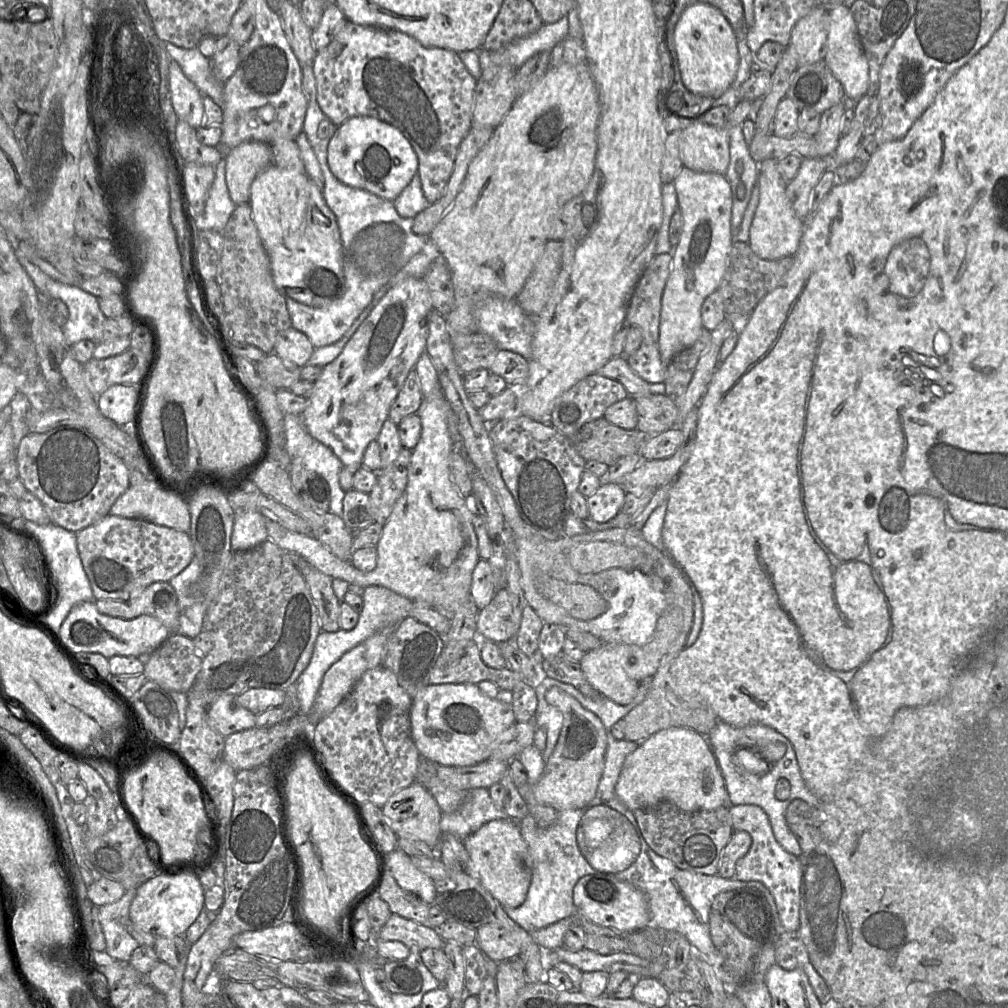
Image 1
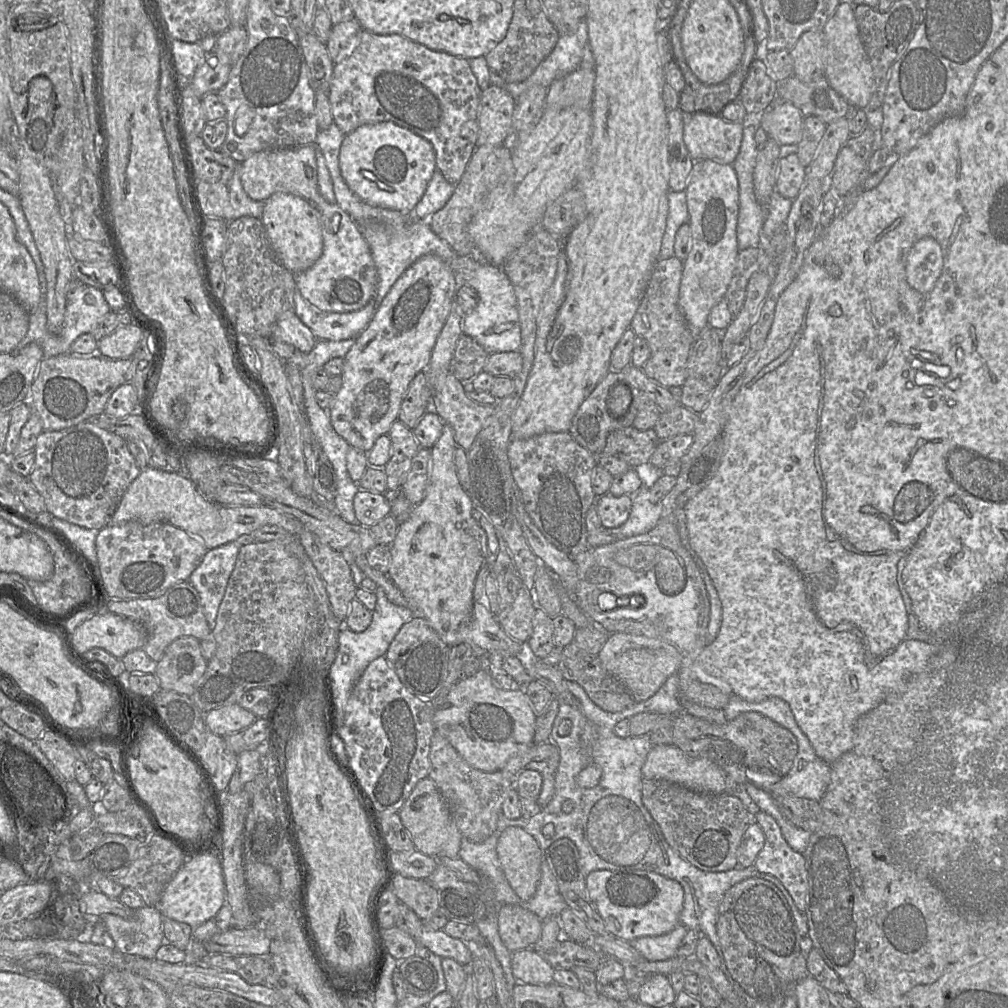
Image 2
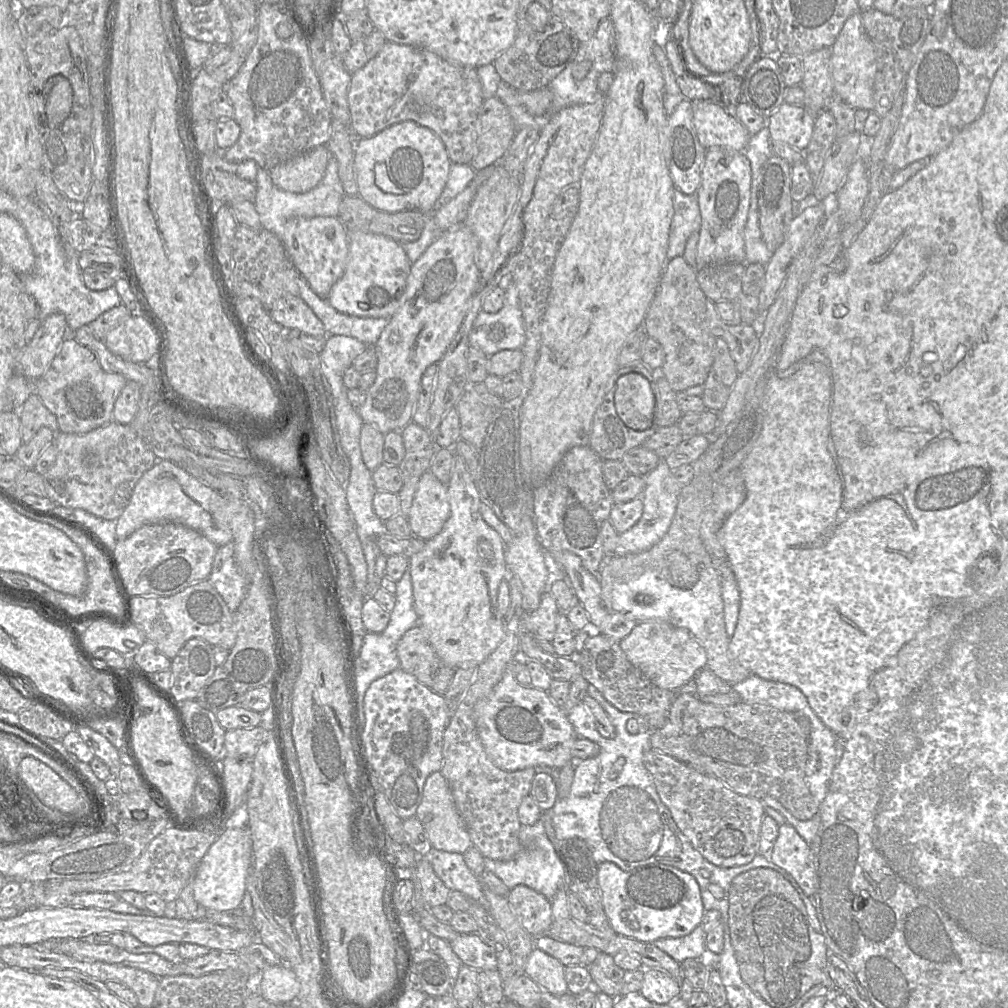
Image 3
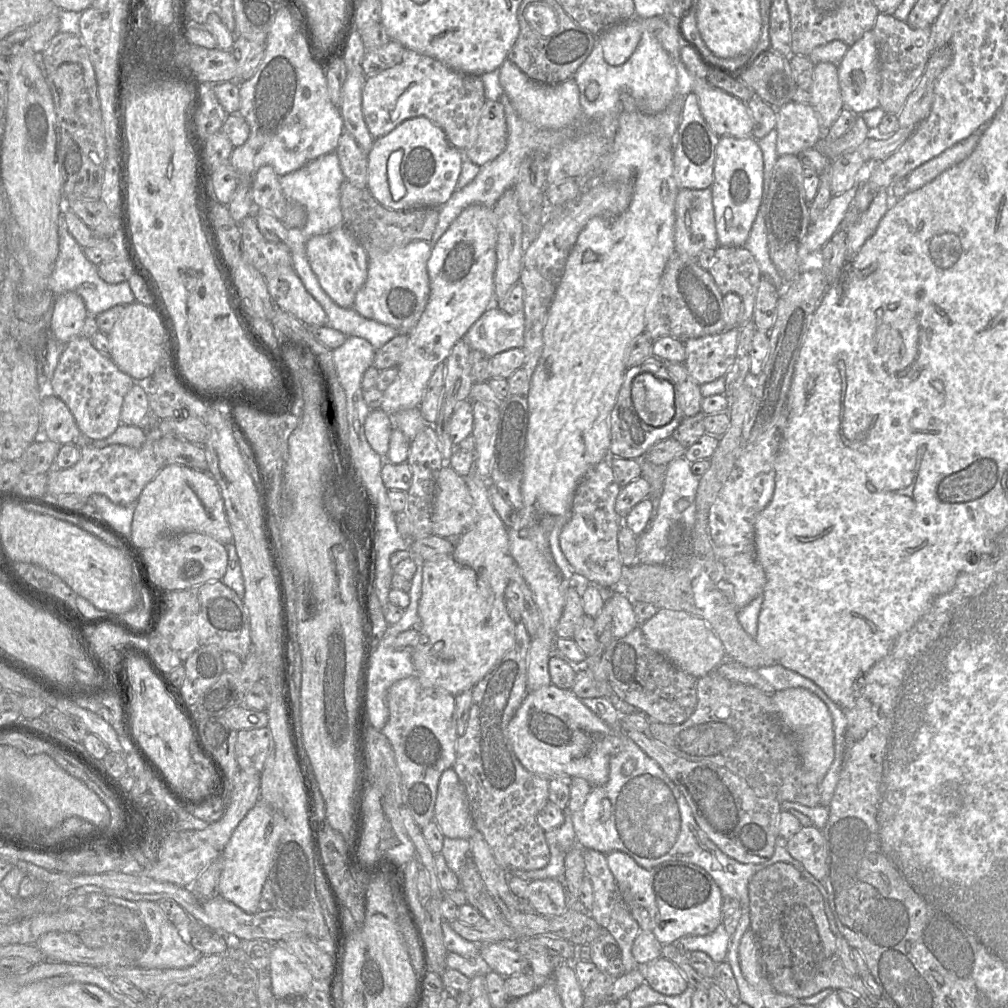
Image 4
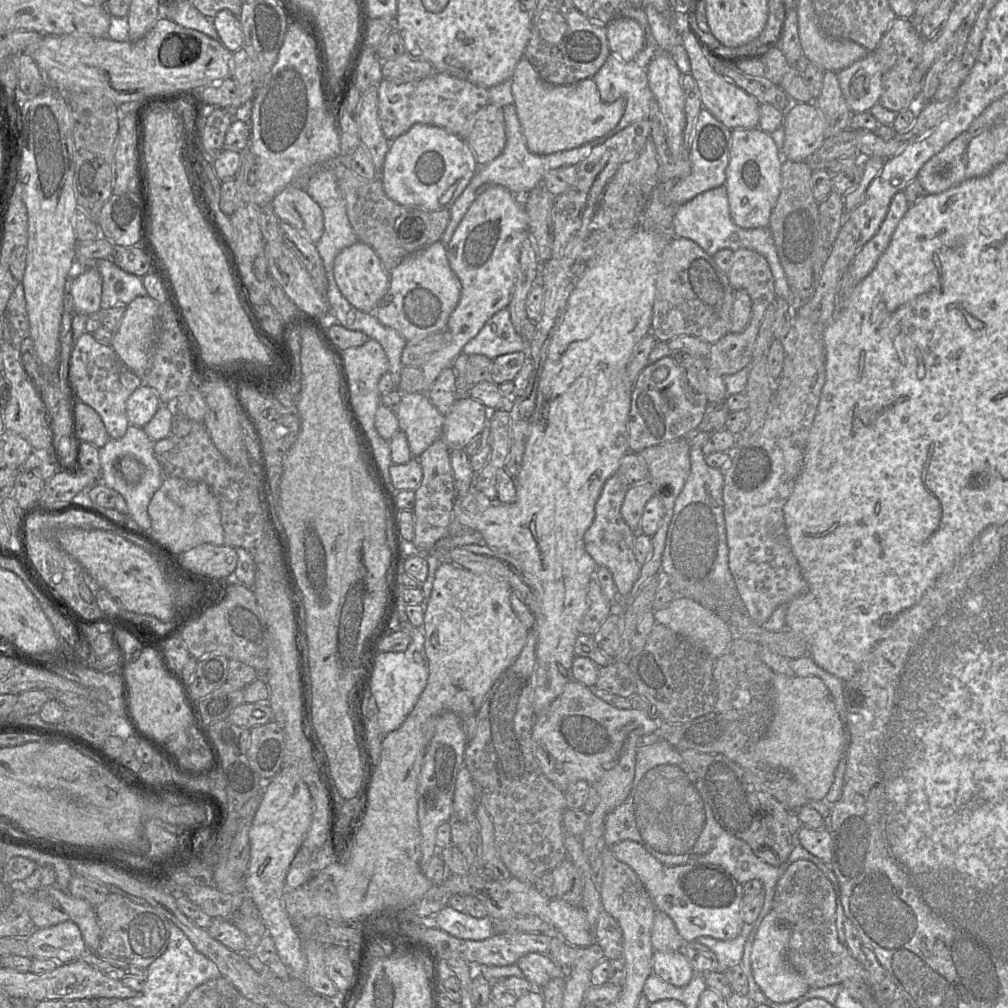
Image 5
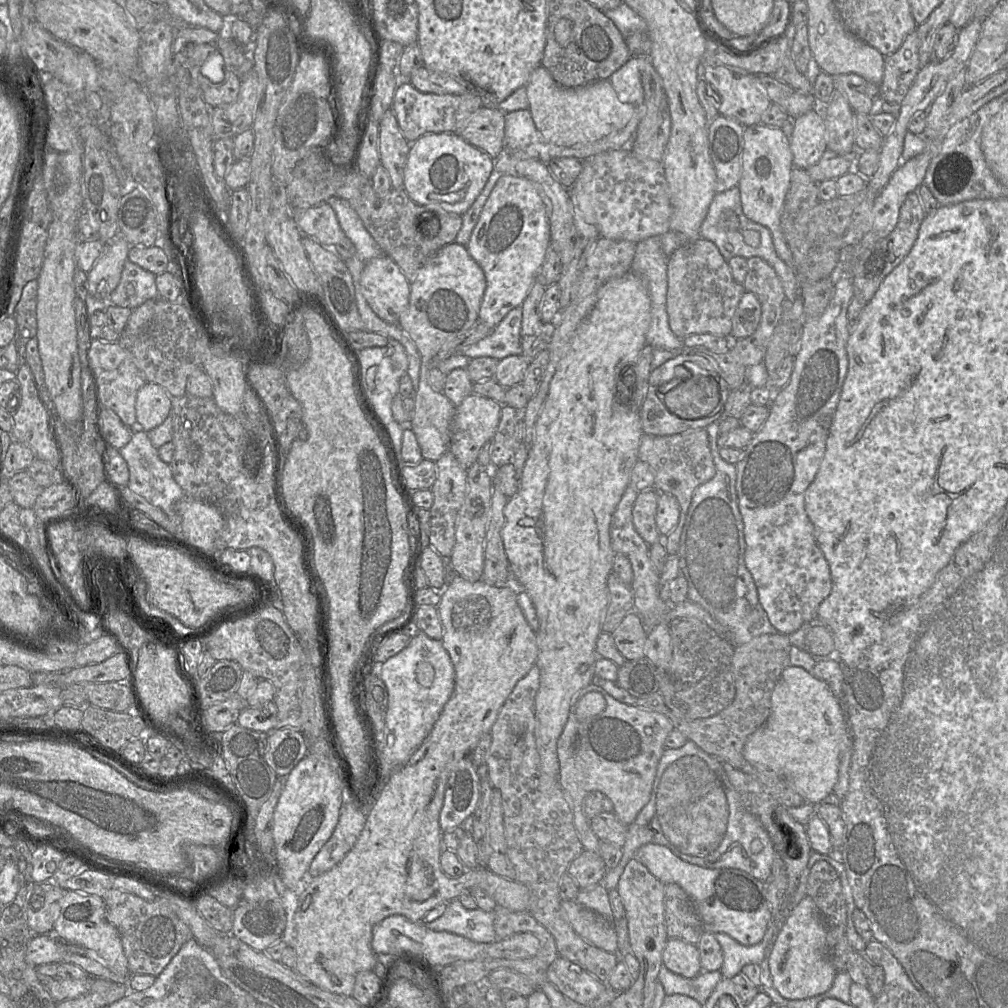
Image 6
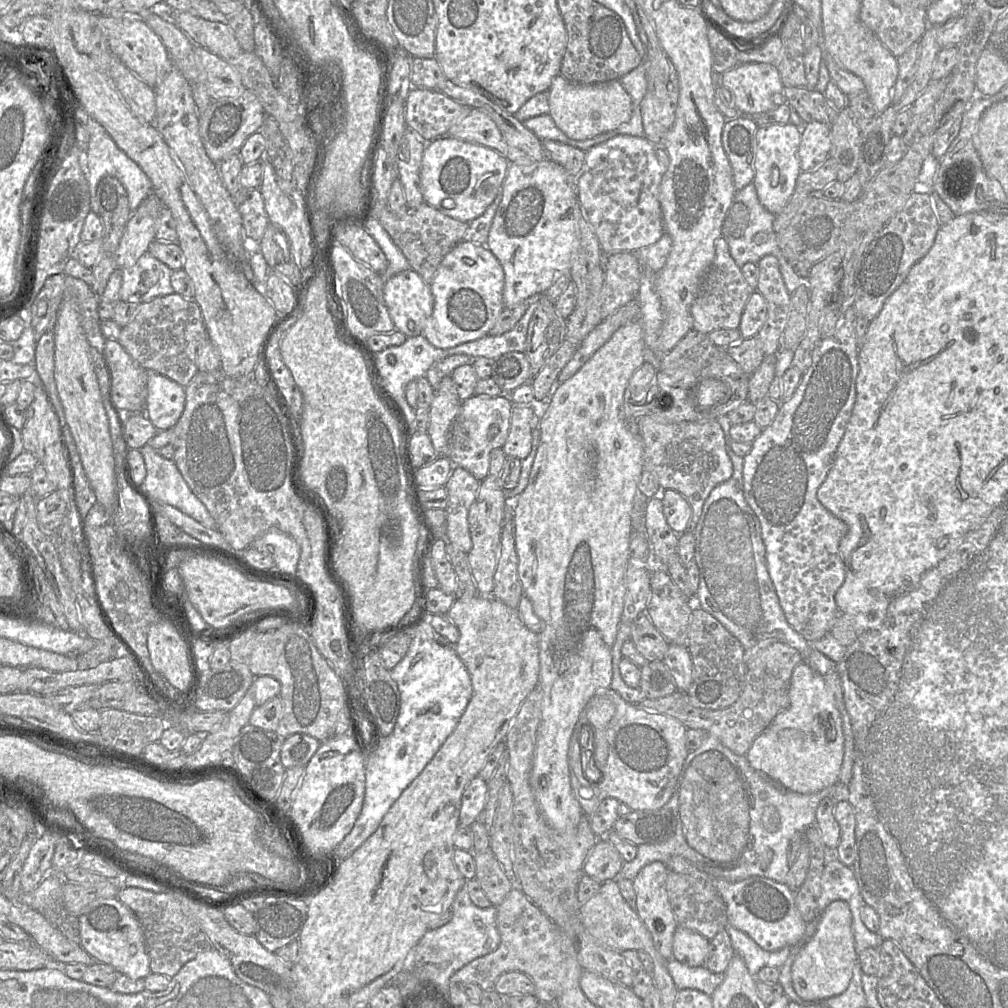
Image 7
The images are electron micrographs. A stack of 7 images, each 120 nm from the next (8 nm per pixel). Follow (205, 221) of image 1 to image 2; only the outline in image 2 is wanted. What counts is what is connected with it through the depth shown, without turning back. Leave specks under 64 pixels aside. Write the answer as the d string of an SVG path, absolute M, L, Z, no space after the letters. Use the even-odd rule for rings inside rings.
M239 165L226 185L229 189L230 204L224 210L224 219L228 223L242 216L261 217L264 201L253 200L245 192L240 180Z

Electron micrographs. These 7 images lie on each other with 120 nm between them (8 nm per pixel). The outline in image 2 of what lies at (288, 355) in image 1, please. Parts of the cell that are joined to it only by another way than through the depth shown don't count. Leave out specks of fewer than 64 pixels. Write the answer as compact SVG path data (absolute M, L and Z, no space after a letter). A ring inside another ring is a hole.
M295 312L284 313L273 326L272 342L284 342L303 353L309 353L317 339Z

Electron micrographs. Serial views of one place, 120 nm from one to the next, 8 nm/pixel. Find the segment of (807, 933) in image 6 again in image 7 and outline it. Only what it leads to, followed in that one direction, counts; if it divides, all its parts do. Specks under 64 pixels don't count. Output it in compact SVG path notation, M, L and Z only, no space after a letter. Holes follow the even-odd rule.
M846 902L830 903L819 918L813 935L794 948L791 980L796 994L805 1002L821 1002L842 994L849 986L857 962L852 916Z

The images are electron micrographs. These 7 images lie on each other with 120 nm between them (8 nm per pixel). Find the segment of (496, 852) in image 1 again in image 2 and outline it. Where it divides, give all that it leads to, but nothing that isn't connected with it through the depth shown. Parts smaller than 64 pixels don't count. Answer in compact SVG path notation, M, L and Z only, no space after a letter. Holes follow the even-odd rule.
M508 826L498 834L496 851L515 894L521 902L529 901L541 877L543 853L537 841L522 828Z

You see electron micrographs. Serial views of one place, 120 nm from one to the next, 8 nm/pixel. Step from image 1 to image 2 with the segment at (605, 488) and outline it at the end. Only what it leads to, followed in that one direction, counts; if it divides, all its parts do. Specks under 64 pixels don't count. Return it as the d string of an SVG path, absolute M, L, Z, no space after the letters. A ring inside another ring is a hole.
M610 492L598 497L595 509L604 528L617 528L629 518L632 497L630 495L614 496Z

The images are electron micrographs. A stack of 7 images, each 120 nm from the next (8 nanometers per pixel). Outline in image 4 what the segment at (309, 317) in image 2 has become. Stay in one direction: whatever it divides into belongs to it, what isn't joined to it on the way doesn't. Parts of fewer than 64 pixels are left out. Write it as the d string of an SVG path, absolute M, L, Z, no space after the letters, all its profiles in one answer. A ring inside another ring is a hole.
M308 259L304 265L293 263L293 268L306 290L319 302L327 314L327 325L346 336L366 339L377 350L401 334L397 328L365 318L353 308L336 304L322 289Z

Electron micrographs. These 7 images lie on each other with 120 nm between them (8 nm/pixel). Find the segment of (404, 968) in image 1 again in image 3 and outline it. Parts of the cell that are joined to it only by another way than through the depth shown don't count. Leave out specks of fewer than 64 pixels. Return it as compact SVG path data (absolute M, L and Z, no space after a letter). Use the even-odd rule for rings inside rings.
M429 934L423 943L422 950L431 950L437 954L442 961L423 960L414 962L414 959L412 959L412 964L405 979L405 987L414 988L415 984L419 984L419 989L429 994L429 996L441 997L443 995L450 995L455 984L458 970L464 965L453 951L450 941Z

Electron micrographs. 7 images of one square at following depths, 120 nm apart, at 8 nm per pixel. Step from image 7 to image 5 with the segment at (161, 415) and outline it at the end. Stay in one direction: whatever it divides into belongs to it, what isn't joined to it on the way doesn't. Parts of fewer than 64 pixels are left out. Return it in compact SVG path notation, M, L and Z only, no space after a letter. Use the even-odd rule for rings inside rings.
M140 385L127 400L126 412L130 425L144 427L156 414L160 405L156 390L148 385Z

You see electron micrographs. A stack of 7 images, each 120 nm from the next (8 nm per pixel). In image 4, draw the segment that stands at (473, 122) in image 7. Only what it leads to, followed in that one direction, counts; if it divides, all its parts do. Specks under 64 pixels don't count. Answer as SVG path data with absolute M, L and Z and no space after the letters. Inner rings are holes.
M486 100L480 111L477 140L472 147L462 151L463 157L483 167L505 150L507 141L508 126L502 103Z

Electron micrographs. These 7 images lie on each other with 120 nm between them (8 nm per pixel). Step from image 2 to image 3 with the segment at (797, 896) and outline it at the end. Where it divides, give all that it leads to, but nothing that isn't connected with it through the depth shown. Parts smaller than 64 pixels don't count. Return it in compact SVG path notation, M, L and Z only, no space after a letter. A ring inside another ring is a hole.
M779 824L773 847L763 855L794 879L800 893L812 896L816 877L810 845L791 825Z

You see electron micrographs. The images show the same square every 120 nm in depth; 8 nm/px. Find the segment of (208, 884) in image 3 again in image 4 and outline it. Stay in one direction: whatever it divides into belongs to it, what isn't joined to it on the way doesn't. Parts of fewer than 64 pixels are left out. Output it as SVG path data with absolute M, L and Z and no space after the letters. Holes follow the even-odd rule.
M260 798L234 830L221 853L218 893L248 913L259 911L261 892L268 879L271 863L284 833L285 817Z

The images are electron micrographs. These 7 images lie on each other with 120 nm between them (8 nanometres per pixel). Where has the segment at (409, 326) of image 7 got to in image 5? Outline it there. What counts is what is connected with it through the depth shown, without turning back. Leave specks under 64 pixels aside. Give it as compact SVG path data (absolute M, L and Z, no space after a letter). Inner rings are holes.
M362 241L343 249L336 256L332 272L342 295L351 305L366 313L373 312L389 289L389 271L384 267L375 250Z

